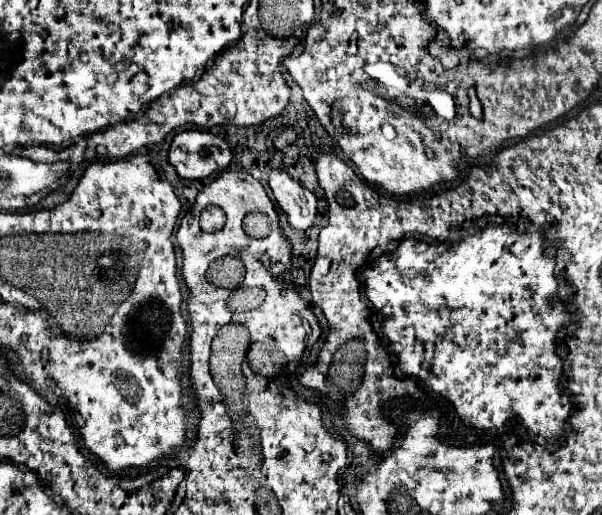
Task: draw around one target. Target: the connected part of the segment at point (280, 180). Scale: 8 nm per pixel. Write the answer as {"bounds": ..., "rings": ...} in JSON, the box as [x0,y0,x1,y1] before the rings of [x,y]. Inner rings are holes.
{"bounds":[269,170,317,228],"rings":[[[285,170],[269,172],[269,186],[293,228],[309,228],[317,214],[317,196],[293,180]]]}

